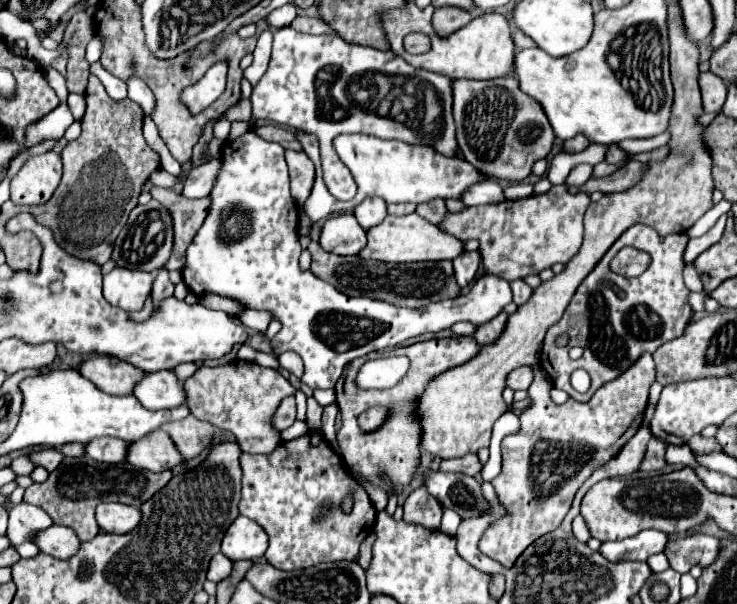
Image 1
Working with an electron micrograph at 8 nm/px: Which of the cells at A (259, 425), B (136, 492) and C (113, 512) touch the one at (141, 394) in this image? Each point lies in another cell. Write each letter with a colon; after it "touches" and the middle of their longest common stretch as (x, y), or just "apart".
A: touches (186, 393)
B: apart
C: apart

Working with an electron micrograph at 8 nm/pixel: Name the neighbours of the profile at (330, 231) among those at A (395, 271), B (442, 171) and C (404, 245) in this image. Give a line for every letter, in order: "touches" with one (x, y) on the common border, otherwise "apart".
A: touches (334, 252)
B: touches (341, 213)
C: touches (366, 243)

